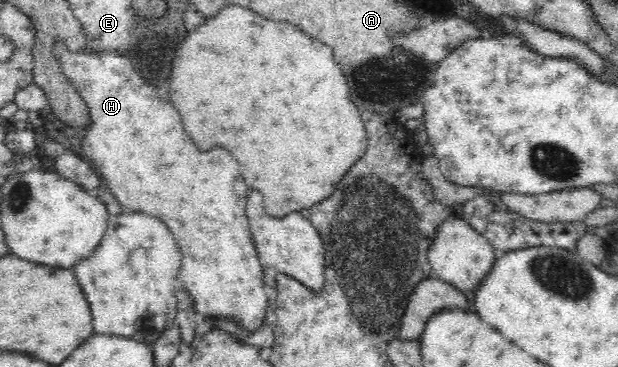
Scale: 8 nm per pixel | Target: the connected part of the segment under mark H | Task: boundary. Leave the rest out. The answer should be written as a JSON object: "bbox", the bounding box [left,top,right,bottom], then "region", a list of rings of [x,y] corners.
{"bbox":[52,38,269,331],"region":[[[59,38],[54,41],[52,48],[63,74],[71,80],[88,108],[90,124],[81,129],[74,140],[75,144],[80,147],[85,158],[91,159],[92,167],[107,181],[108,189],[113,191],[112,194],[121,205],[139,213],[161,217],[161,221],[173,231],[183,253],[179,279],[185,283],[183,287],[195,299],[196,311],[205,317],[233,318],[247,331],[257,329],[265,319],[269,304],[261,262],[257,257],[251,229],[247,225],[245,201],[249,187],[243,181],[241,165],[223,147],[201,151],[185,133],[181,117],[173,103],[165,103],[159,97],[157,87],[151,87],[149,81],[135,69],[131,57],[119,59],[119,52],[115,51],[87,52],[87,49],[83,49],[79,53],[71,52]]]}

